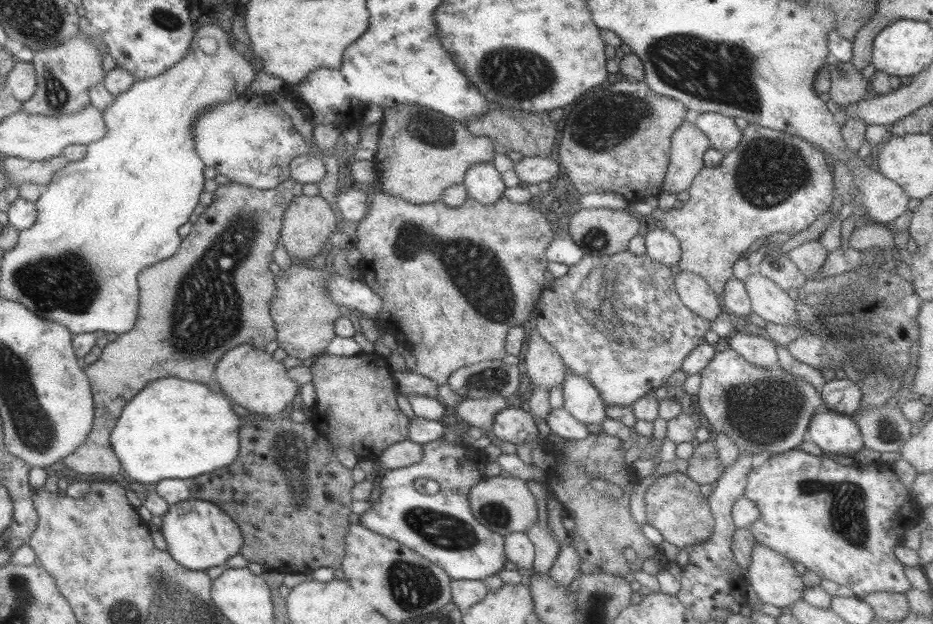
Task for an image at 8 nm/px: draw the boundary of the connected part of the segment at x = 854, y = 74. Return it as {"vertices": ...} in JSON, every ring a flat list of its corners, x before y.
{"vertices":[[832,59,828,68,831,78,829,94,836,104,845,107,864,99,869,80,860,70,856,70,856,66,851,61,838,62]]}

